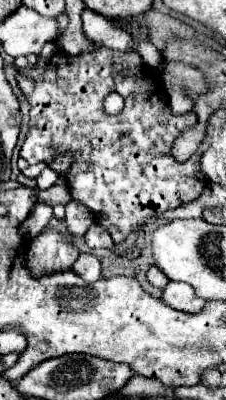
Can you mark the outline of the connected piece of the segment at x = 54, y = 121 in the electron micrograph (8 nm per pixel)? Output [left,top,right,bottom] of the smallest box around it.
[16,46,210,244]

